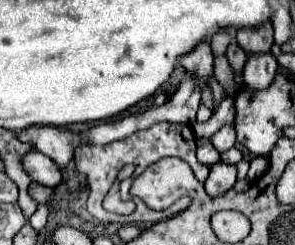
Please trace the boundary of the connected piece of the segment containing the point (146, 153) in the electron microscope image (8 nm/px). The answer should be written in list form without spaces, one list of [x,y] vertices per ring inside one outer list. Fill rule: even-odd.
[[[156,122],[152,124],[150,128],[146,130],[138,130],[134,132],[132,136],[124,138],[124,140],[116,140],[116,142],[110,142],[110,144],[104,144],[104,146],[98,146],[98,144],[80,144],[76,146],[74,150],[74,162],[76,162],[76,168],[86,174],[86,180],[88,180],[88,188],[90,188],[90,196],[88,196],[88,212],[98,218],[100,222],[118,222],[118,224],[156,224],[160,220],[166,220],[170,218],[172,214],[166,214],[164,212],[154,212],[150,210],[140,198],[134,196],[134,202],[136,202],[136,210],[130,214],[130,216],[120,216],[120,214],[114,214],[114,212],[108,212],[102,208],[102,200],[104,196],[108,194],[110,186],[114,184],[118,172],[122,166],[126,164],[134,164],[136,166],[136,174],[144,172],[152,162],[158,162],[160,158],[166,158],[166,156],[178,156],[182,160],[186,160],[194,172],[194,176],[198,178],[198,182],[206,182],[208,178],[208,166],[206,164],[200,164],[196,160],[196,136],[194,136],[194,130],[188,126],[188,124],[174,124],[174,122]]]

